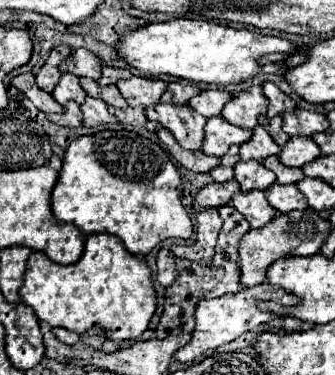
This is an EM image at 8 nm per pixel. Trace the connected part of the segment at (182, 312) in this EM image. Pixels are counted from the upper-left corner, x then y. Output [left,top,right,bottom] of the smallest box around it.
[157,205,249,339]

